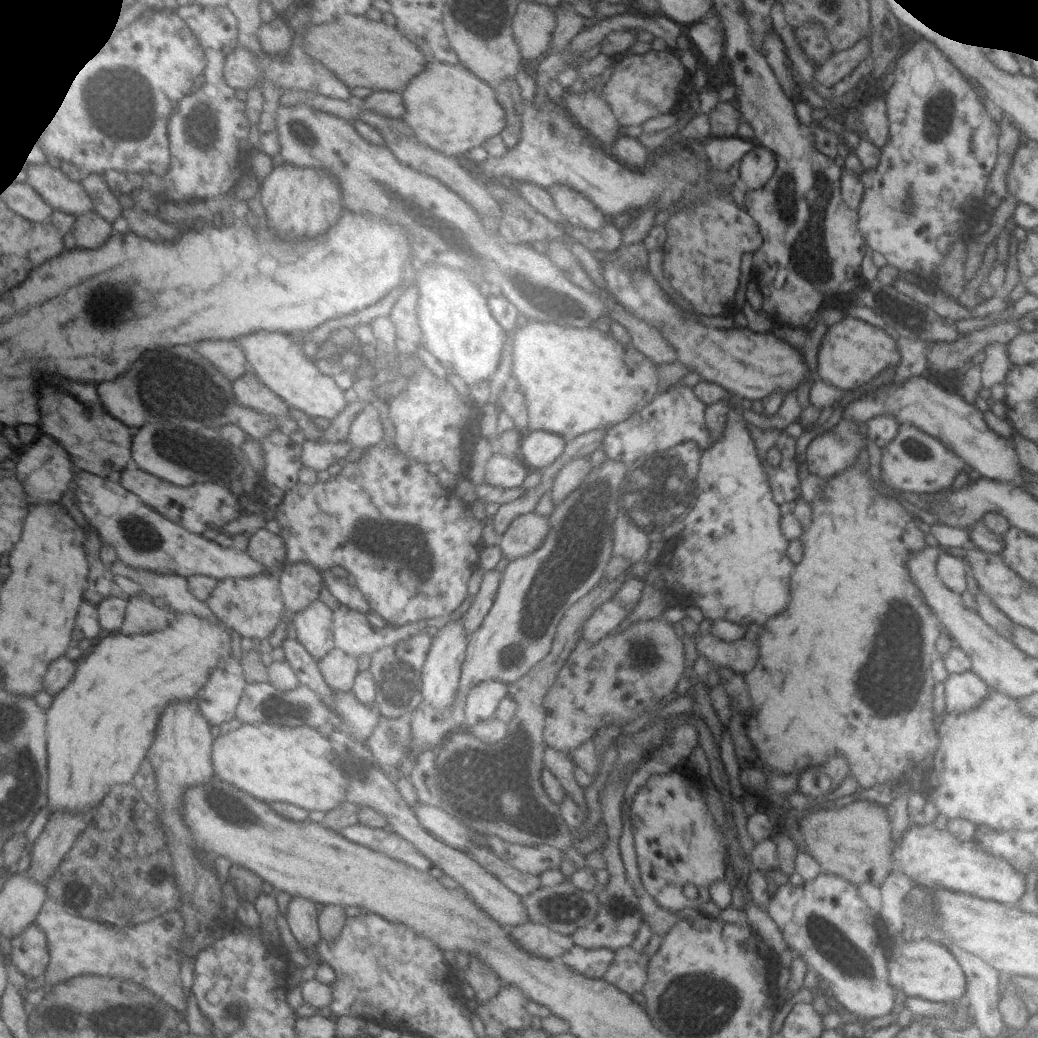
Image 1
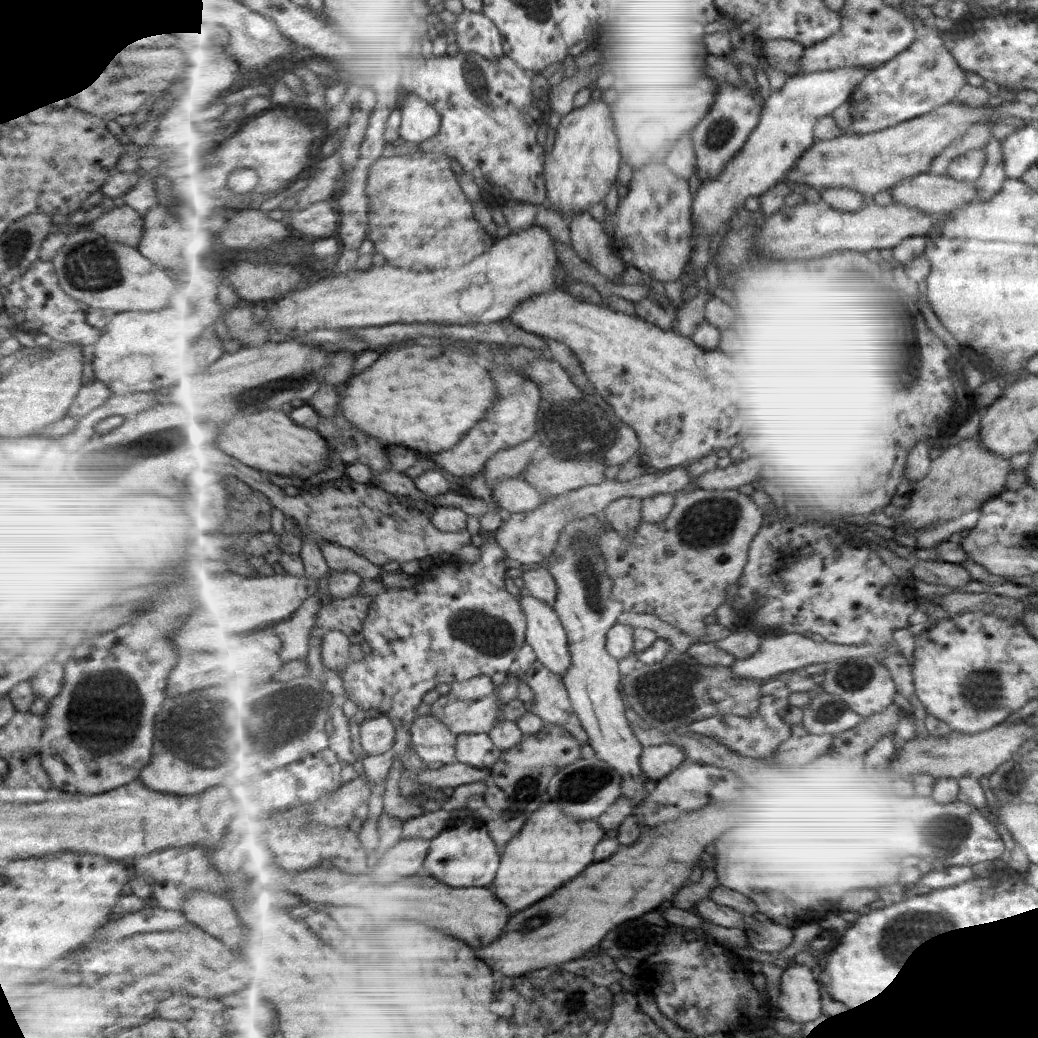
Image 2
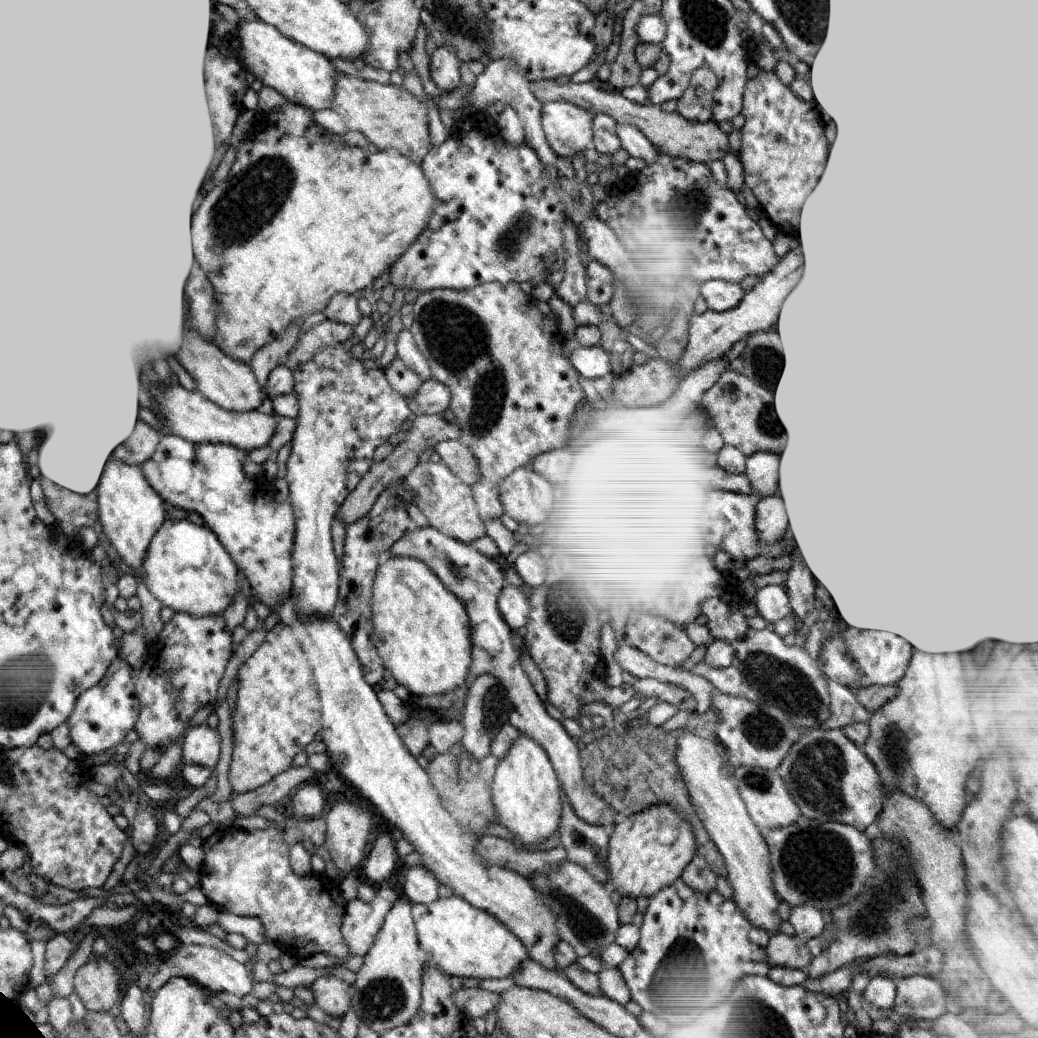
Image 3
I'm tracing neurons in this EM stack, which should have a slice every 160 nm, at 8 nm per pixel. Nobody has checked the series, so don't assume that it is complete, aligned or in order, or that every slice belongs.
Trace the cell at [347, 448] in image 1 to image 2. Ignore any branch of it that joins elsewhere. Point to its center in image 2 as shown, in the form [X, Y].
[337, 648]

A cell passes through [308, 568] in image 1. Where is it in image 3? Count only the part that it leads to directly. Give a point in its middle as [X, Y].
[772, 514]

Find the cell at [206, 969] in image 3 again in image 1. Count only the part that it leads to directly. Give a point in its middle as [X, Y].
[686, 0]

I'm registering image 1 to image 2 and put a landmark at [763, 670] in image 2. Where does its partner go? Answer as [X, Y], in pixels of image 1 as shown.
[564, 831]

